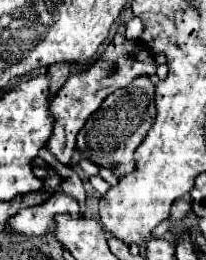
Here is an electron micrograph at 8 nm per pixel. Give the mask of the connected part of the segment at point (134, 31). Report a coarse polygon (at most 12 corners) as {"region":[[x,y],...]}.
{"region":[[138,18],[126,24],[128,40],[138,40],[144,24]]}

